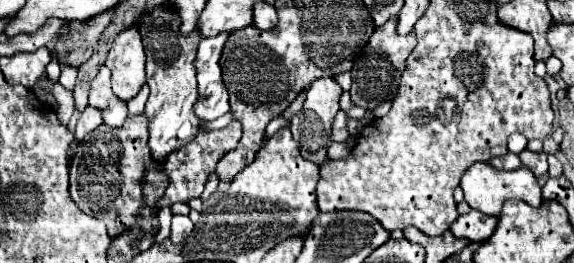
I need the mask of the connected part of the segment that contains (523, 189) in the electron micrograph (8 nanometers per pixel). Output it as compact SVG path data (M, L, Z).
M486 162L474 164L462 176L462 190L464 190L464 198L470 204L470 208L478 210L486 216L498 216L500 210L502 210L502 204L508 198L520 198L530 206L540 206L542 204L542 188L538 186L534 174L528 168L520 168L520 170L514 170L514 172L504 172L504 170L492 168Z

